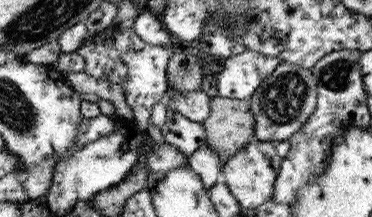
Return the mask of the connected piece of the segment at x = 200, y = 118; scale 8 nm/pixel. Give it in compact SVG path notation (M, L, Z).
M168 89L166 93L166 99L173 103L173 109L196 123L202 123L210 115L211 98L201 89L187 93L181 93L177 89Z

